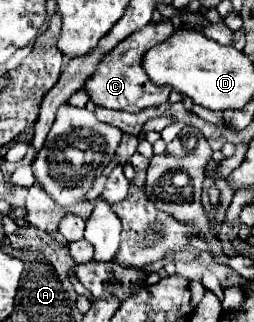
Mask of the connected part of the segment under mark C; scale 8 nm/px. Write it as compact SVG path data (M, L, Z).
M164 19L160 25L148 23L144 29L132 33L132 37L126 37L124 41L120 41L120 45L116 45L116 49L112 49L112 53L104 55L100 59L100 65L96 65L96 73L92 73L92 77L88 77L88 81L84 83L84 91L88 93L90 101L94 101L96 105L108 107L108 109L124 109L130 113L138 113L146 107L158 107L162 103L168 101L170 89L168 87L156 87L152 85L152 81L148 81L140 59L146 53L148 47L156 45L156 41L164 41L166 37L170 37L174 31L172 21Z

